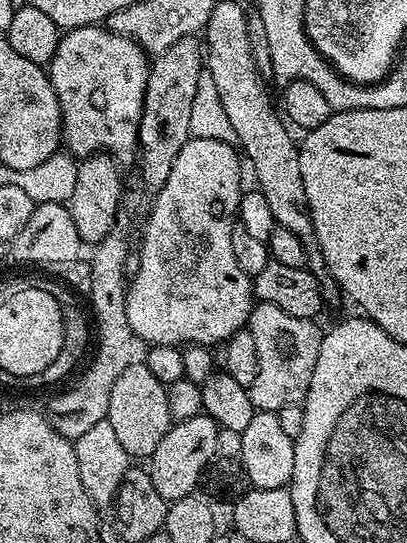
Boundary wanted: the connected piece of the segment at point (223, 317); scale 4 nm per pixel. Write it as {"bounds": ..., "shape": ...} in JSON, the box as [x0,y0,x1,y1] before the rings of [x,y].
{"bounds":[127,137,253,347],"shape":[[[192,137],[177,151],[169,179],[149,205],[139,270],[127,287],[129,327],[140,342],[148,346],[215,347],[251,318],[253,281],[237,264],[231,242],[233,221],[223,214],[239,212],[239,200],[245,192],[239,161],[236,146],[221,139]]]}

